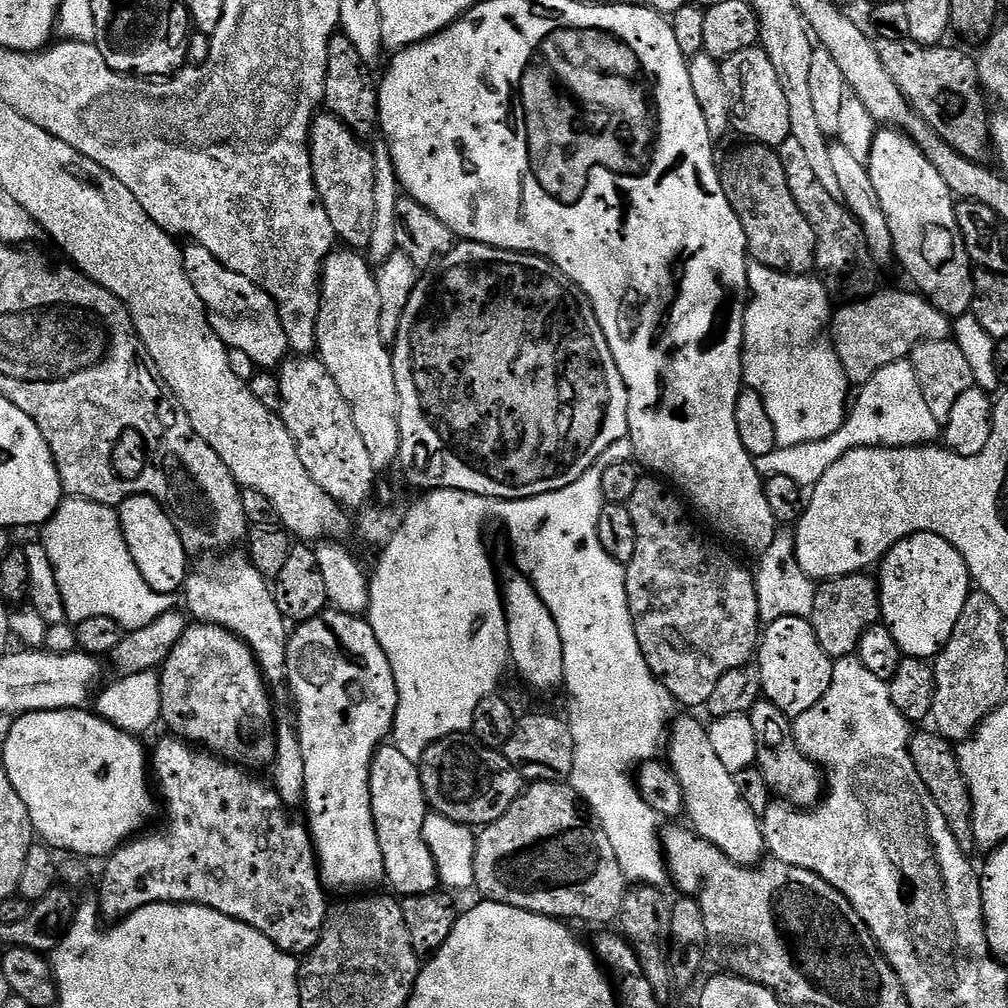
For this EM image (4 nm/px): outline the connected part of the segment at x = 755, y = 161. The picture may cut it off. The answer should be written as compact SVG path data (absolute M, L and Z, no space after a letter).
M740 142L725 160L723 157L719 161L718 167L722 190L734 214L738 214L738 222L742 222L749 257L755 263L787 276L813 275L816 272L814 230L810 230L806 214L798 210L794 194L790 194L781 153L764 144Z

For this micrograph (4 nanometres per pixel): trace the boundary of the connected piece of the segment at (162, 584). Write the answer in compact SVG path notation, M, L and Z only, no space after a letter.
M131 496L118 505L118 512L119 535L126 538L130 555L150 590L160 592L165 598L171 597L171 592L179 593L190 571L190 553L182 546L182 540L174 530L174 522L168 520L164 507L152 496Z

